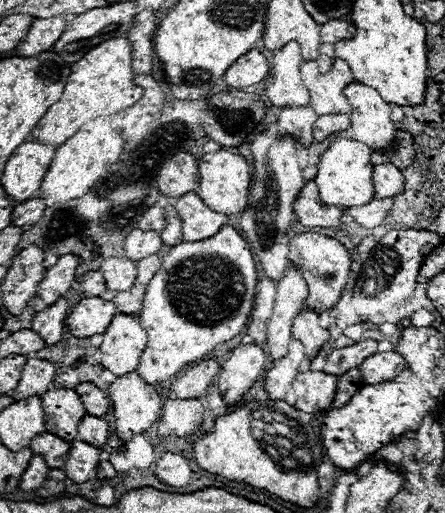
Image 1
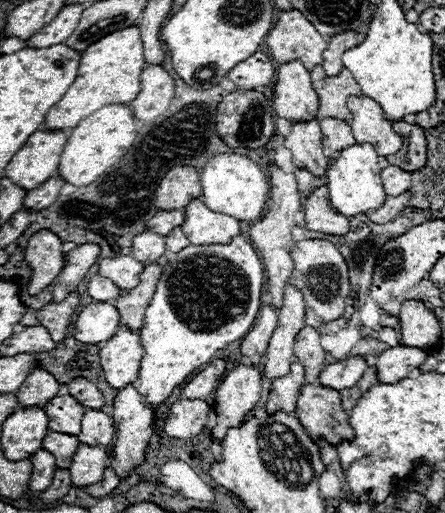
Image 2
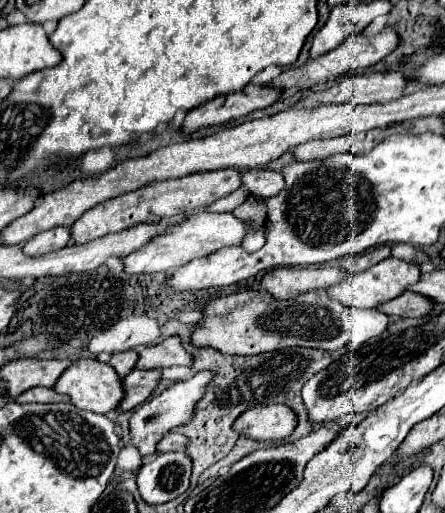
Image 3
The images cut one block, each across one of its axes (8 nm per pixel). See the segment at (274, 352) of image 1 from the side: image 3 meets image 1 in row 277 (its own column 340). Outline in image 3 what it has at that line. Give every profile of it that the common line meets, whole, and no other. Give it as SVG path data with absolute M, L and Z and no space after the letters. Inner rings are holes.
M386 258L380 264L376 264L374 268L368 268L366 272L360 272L360 274L352 274L342 284L328 288L328 294L334 296L336 300L340 300L342 304L346 304L348 308L376 308L378 304L394 300L396 296L400 296L406 290L406 286L410 286L418 280L420 280L418 264L406 262L400 258Z

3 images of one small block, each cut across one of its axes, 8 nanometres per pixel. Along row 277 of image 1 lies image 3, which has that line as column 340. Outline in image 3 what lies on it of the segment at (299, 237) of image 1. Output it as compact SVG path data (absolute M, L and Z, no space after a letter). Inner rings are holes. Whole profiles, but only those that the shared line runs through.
M256 288L208 302L204 318L192 332L192 344L212 346L222 354L262 354L286 346L338 350L348 344L356 348L386 332L388 326L390 318L378 308L348 308L330 298L326 290L306 292L294 300L276 300L264 288Z

